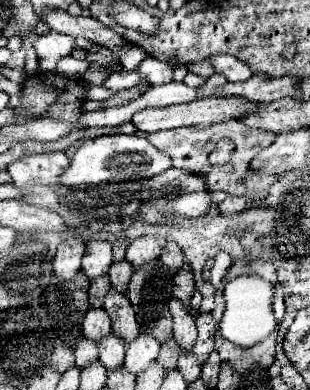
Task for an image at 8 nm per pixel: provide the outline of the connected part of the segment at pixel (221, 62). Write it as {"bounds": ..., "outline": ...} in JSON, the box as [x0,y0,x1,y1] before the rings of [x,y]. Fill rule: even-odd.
{"bounds":[212,55,252,83],"outline":[[[216,55],[212,57],[212,65],[216,69],[216,73],[224,75],[228,79],[228,83],[238,83],[238,81],[248,81],[248,77],[252,77],[250,67],[246,67],[244,61],[230,57],[230,55]]]}

